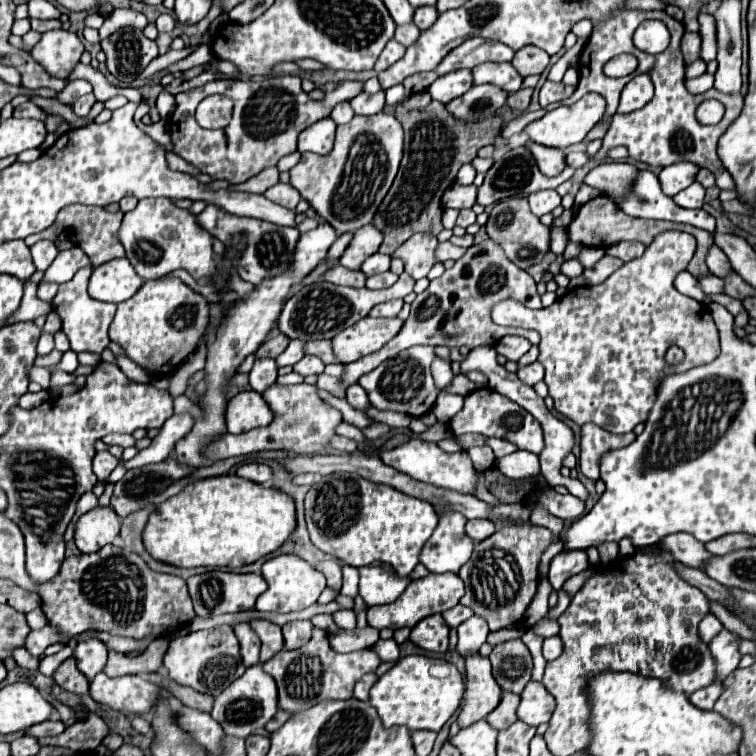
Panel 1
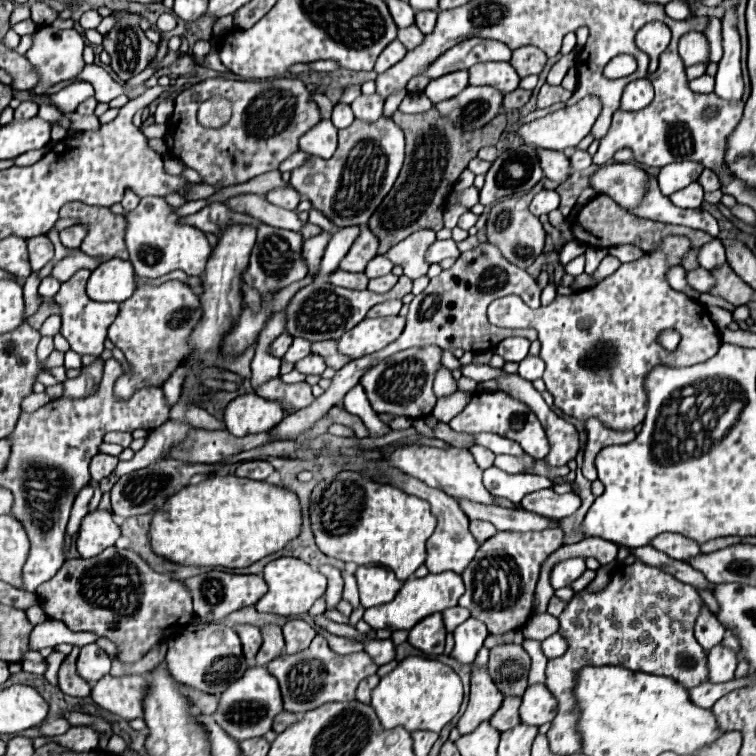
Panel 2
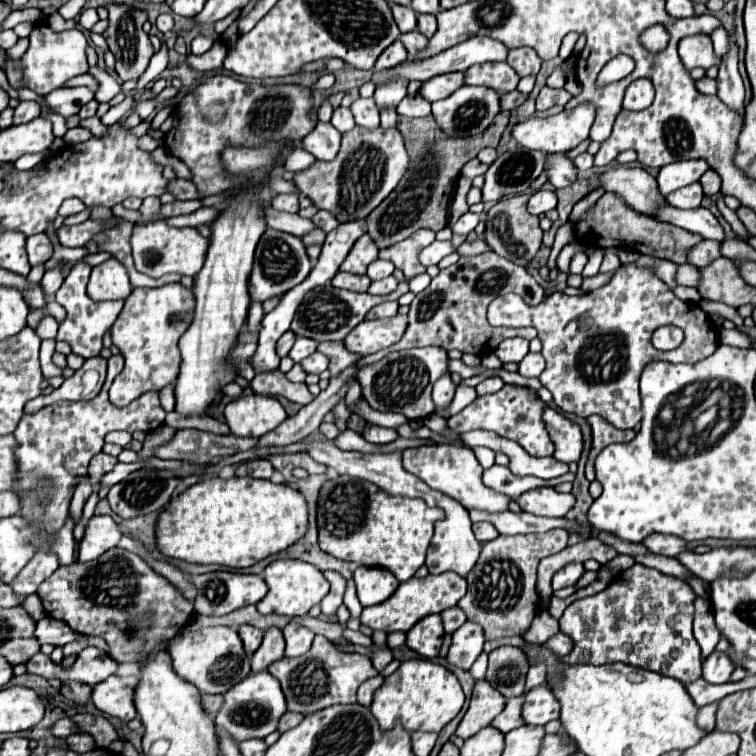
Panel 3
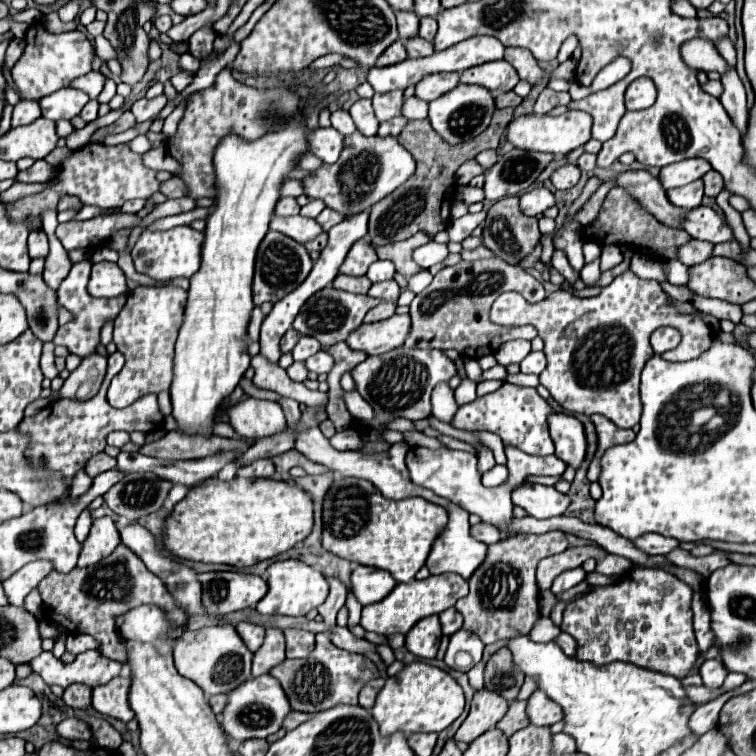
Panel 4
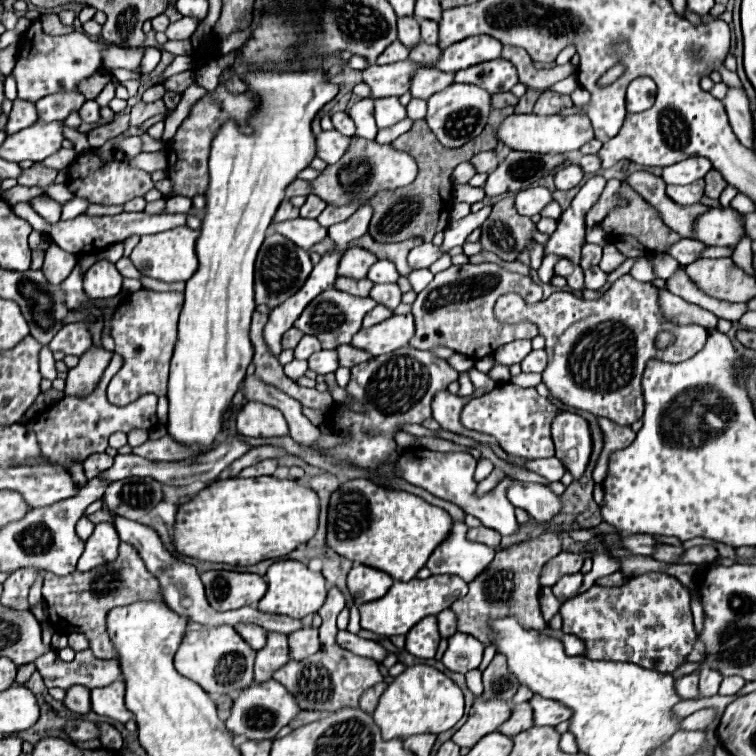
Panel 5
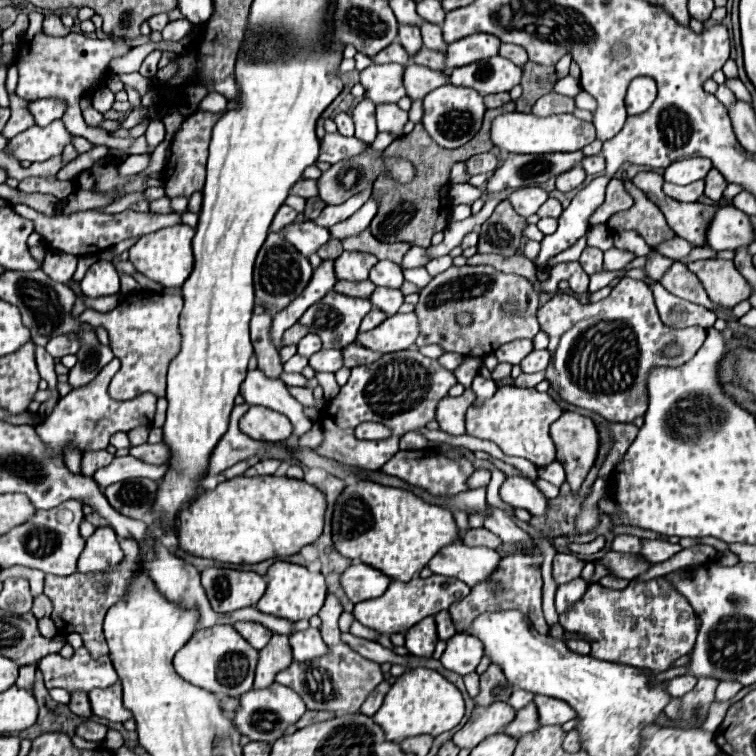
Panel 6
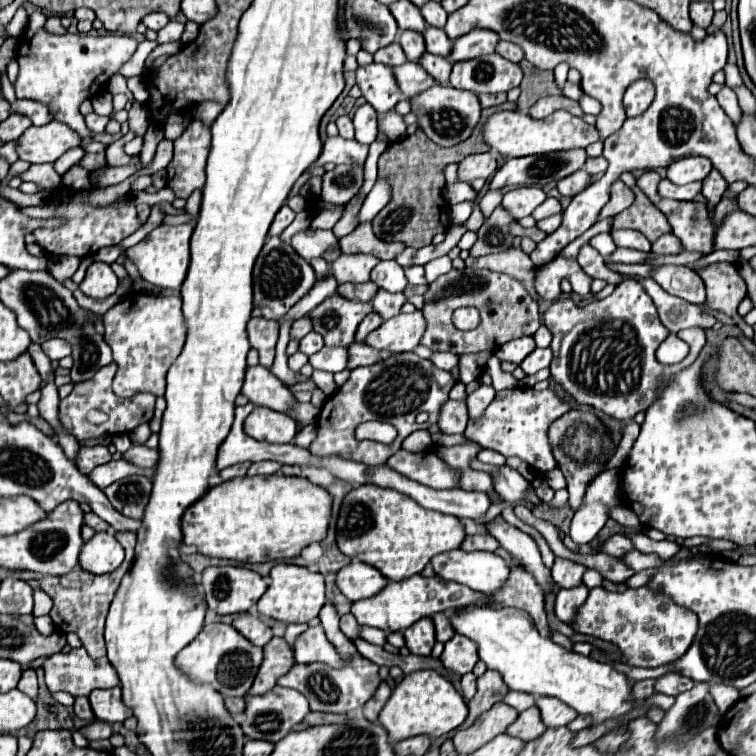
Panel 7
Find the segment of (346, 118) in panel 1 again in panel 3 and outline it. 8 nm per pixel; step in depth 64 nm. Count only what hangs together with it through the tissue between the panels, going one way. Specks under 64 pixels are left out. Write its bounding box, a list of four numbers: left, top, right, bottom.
[330,106,356,132]

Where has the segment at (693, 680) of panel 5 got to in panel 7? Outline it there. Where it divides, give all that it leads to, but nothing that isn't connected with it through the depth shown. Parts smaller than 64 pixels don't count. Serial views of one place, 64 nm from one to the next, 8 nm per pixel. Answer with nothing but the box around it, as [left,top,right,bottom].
[654,672,694,696]

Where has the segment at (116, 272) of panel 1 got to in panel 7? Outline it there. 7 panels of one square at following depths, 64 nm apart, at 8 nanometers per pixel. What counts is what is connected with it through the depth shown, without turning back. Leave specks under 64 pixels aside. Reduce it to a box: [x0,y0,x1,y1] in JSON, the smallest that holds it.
[80,262,118,300]

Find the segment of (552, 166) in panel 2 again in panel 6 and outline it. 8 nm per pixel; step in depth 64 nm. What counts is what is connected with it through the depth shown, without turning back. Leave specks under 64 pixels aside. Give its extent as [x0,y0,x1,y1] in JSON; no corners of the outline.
[556,166,586,192]

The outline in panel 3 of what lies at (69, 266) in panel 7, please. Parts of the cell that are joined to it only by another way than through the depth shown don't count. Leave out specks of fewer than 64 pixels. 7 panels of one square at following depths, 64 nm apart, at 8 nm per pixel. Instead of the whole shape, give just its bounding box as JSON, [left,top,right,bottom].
[42,262,64,296]

